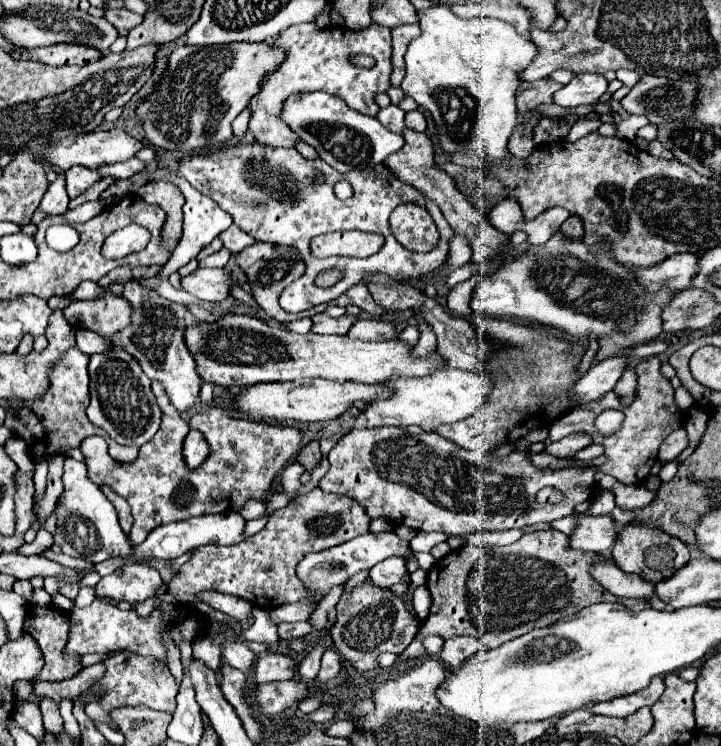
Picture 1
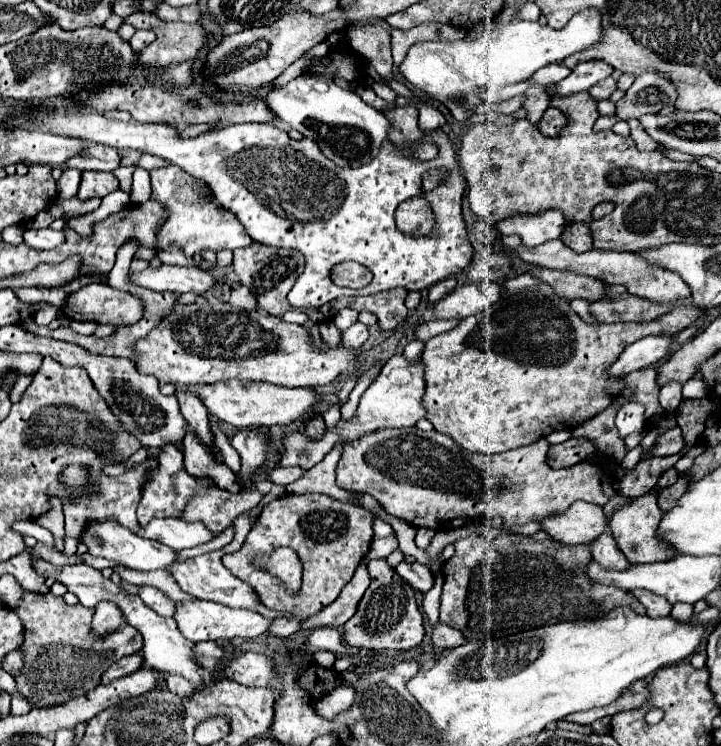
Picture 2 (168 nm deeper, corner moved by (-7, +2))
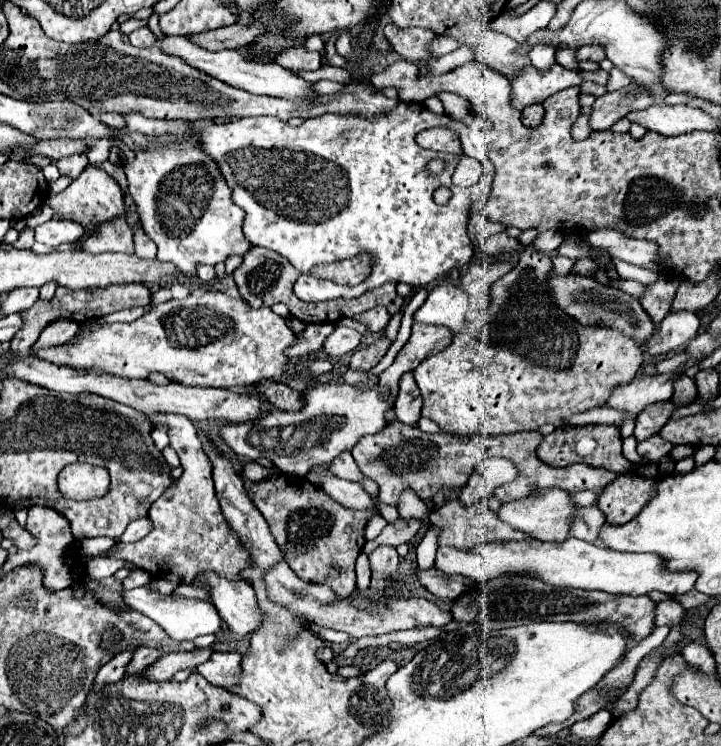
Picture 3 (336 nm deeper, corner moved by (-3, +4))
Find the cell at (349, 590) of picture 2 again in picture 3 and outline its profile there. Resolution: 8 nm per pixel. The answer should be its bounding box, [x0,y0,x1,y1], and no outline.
[356,553,372,593]

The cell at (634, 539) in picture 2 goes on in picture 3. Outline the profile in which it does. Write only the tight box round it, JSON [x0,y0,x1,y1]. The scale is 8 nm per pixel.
[598,473,654,525]

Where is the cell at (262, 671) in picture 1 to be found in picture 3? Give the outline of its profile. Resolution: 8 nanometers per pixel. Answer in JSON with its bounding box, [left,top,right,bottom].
[198,653,240,689]

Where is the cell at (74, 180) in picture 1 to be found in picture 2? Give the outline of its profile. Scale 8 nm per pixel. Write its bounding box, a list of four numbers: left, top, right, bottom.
[78,171,118,199]

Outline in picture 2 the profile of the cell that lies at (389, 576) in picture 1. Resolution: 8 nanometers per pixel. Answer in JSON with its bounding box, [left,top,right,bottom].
[394,563,434,593]

